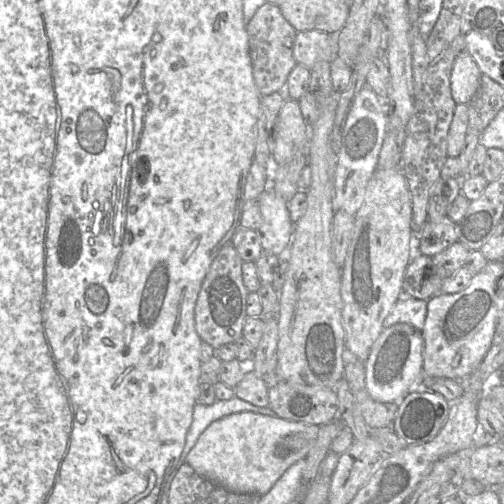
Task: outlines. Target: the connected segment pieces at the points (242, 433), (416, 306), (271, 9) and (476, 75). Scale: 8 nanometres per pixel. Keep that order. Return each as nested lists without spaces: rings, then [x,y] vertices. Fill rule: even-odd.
[[[250,411],[230,414],[206,428],[185,462],[202,477],[230,491],[264,496],[290,466],[307,456],[319,428]]]
[[[401,295],[385,318],[383,328],[396,323],[407,323],[422,332],[427,313],[427,302],[428,300]]]
[[[264,3],[246,25],[248,52],[255,86],[261,96],[284,92],[288,76],[297,64],[293,48],[297,31],[284,18],[279,6]]]
[[[456,57],[450,77],[451,95],[456,104],[468,104],[476,94],[482,73],[473,57]]]

